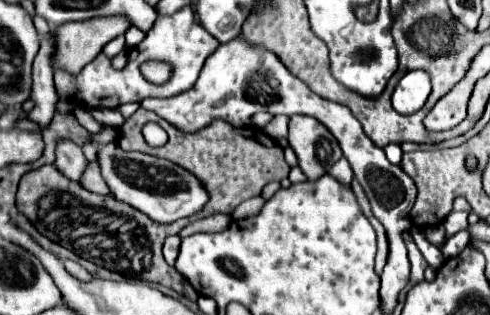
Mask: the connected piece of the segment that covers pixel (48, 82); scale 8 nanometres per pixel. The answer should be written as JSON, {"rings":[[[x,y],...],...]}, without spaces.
{"rings":[[[48,35],[42,41],[42,47],[34,59],[32,67],[32,95],[30,99],[34,101],[34,109],[28,113],[28,119],[48,127],[58,103],[58,91],[54,89],[54,71],[50,67],[50,57],[52,57],[52,35]]]}

